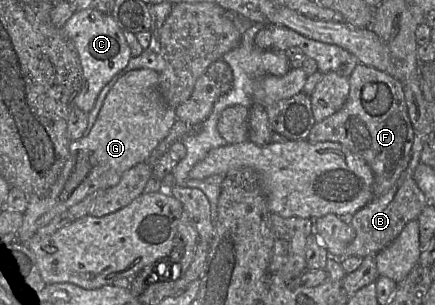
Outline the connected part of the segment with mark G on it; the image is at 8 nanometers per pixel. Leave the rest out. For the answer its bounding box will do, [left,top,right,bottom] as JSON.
[16,69,176,244]

